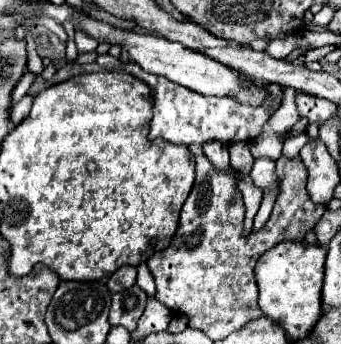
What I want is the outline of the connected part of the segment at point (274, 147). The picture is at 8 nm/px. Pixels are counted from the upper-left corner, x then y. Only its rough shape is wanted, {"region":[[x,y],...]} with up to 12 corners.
{"region":[[283,86],[283,104],[249,142],[255,158],[277,160],[299,112],[295,90]]}

